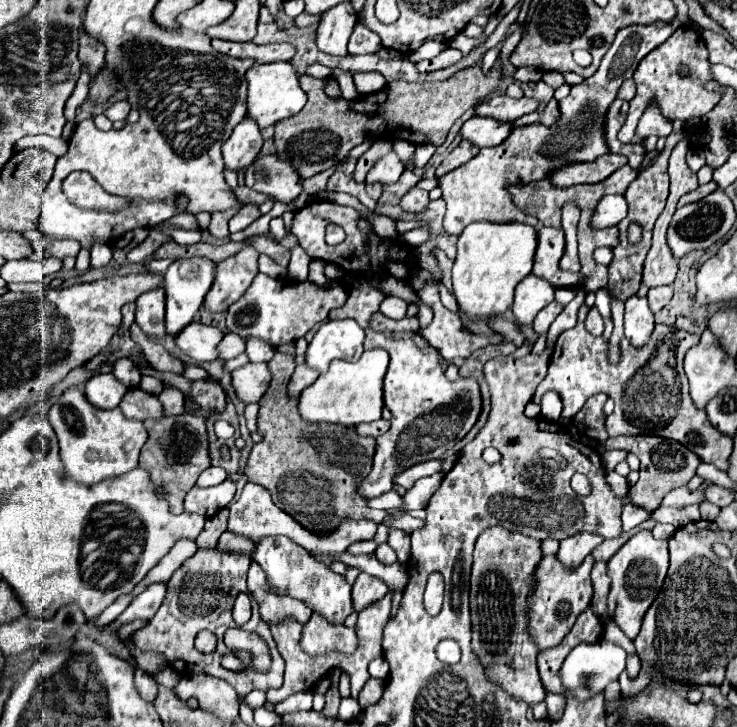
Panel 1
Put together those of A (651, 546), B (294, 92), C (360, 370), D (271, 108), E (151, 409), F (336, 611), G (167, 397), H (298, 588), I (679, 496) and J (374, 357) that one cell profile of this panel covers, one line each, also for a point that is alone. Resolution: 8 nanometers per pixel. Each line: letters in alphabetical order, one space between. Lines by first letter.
A
B D
C J
E
F H
G
I

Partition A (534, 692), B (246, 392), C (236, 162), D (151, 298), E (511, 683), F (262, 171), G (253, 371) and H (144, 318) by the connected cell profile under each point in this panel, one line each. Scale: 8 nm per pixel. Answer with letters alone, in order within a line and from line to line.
A E
B G
C
D H
F

